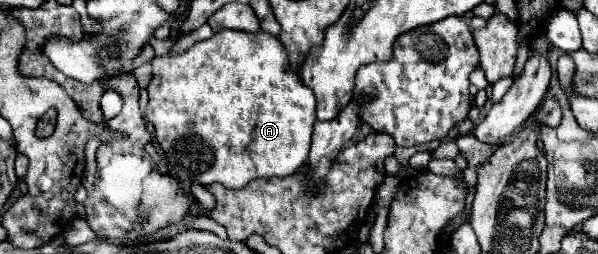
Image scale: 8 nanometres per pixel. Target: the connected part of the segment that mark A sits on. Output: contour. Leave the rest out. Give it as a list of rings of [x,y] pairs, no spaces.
[[[221,30],[215,32],[209,40],[201,40],[197,42],[193,48],[189,48],[185,54],[165,54],[161,58],[153,58],[153,80],[147,86],[149,92],[149,104],[147,104],[147,118],[149,122],[155,124],[155,136],[161,144],[161,148],[165,150],[167,160],[171,162],[171,176],[185,180],[185,182],[201,182],[201,184],[223,184],[229,188],[243,188],[247,186],[251,180],[257,178],[285,178],[291,176],[299,170],[299,166],[303,166],[307,162],[309,156],[309,146],[311,146],[311,134],[313,134],[313,124],[317,120],[315,116],[315,94],[313,90],[309,90],[297,72],[291,70],[291,62],[289,56],[285,54],[285,48],[281,46],[279,38],[259,30],[259,32],[237,32],[237,30]]]

